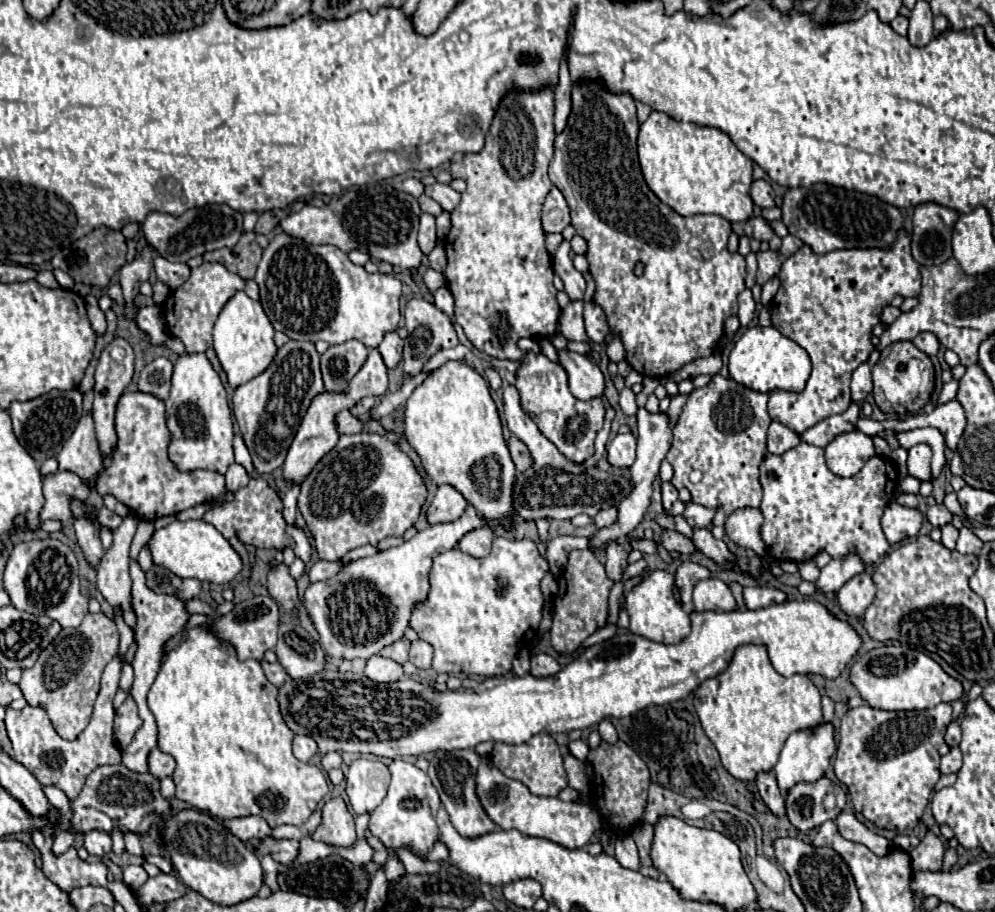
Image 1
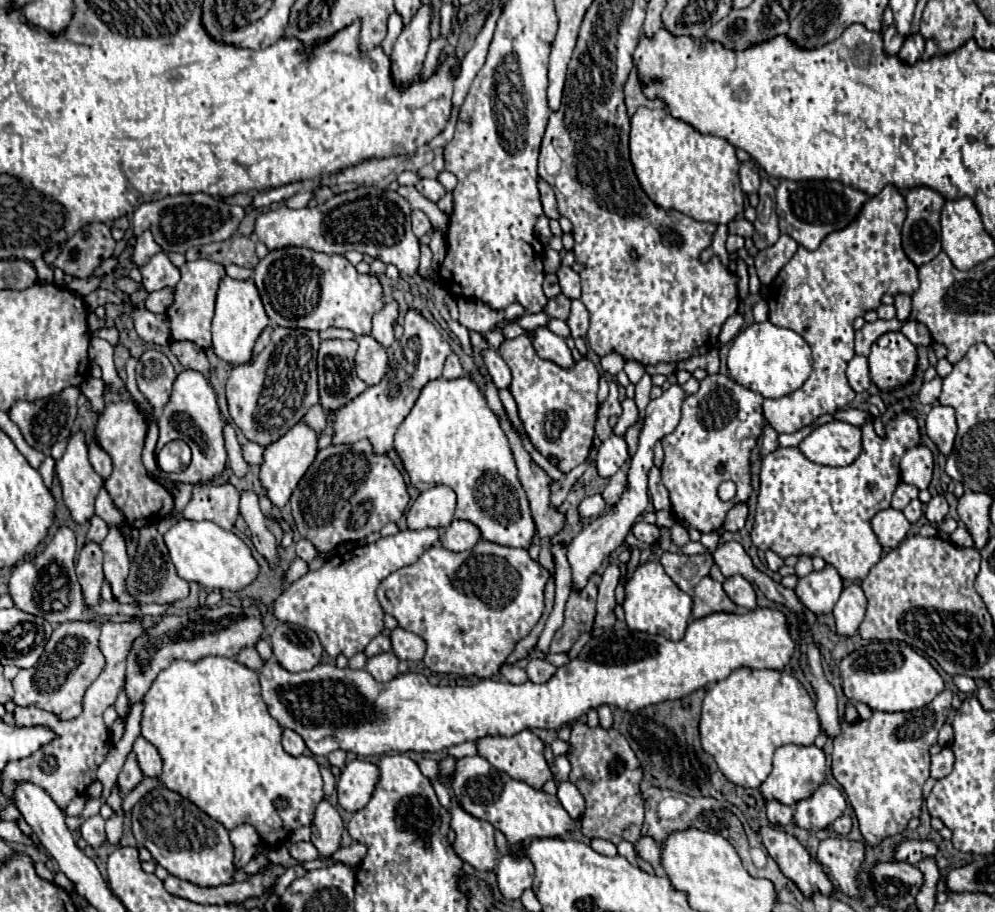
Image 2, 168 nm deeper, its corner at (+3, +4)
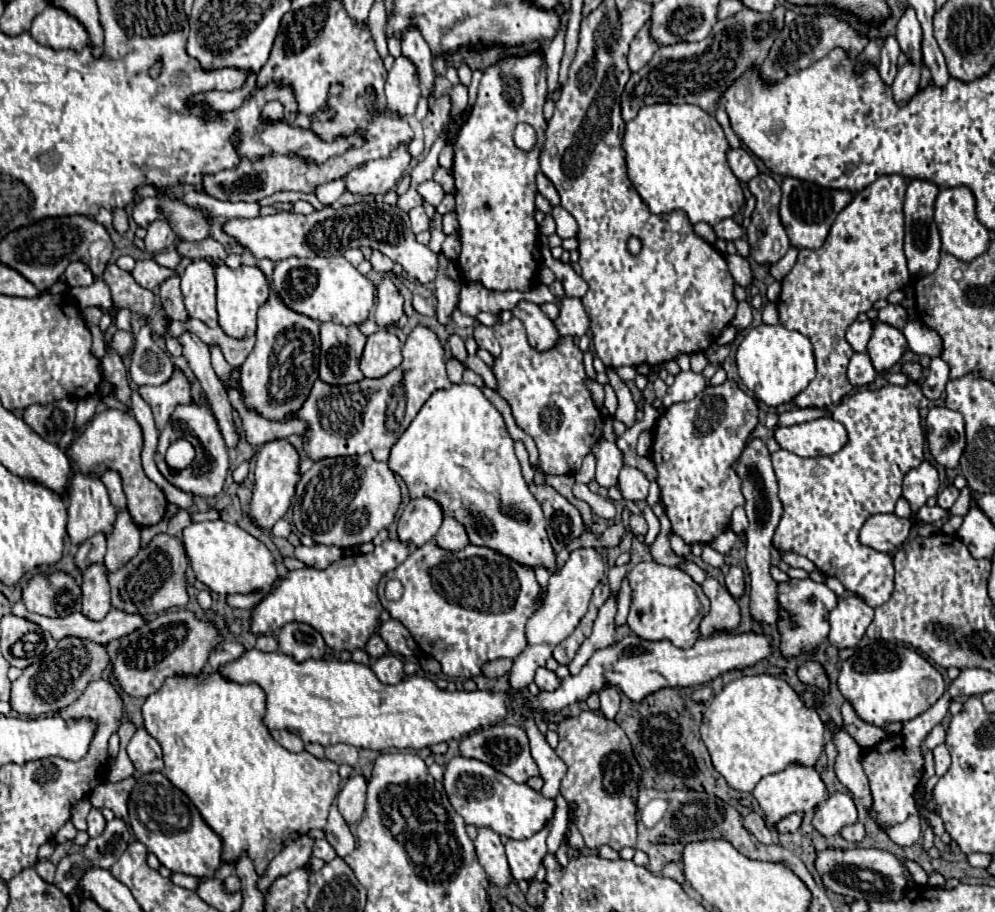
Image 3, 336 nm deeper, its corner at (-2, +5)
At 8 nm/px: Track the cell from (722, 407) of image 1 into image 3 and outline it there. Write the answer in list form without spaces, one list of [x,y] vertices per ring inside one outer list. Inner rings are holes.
[[[726,381],[718,387],[708,385],[702,393],[698,393],[692,401],[684,401],[666,409],[654,427],[650,459],[656,465],[658,477],[656,483],[660,487],[660,499],[668,519],[672,521],[672,533],[682,537],[688,545],[694,543],[712,543],[720,533],[724,533],[730,525],[730,515],[734,507],[744,503],[740,491],[740,479],[732,469],[732,463],[740,457],[748,435],[758,423],[758,401],[746,395],[734,381]]]

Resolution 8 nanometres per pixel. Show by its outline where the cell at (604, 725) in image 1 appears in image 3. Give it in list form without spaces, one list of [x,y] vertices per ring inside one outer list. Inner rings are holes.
[[[602,689],[600,693],[600,705],[606,719],[614,719],[620,705],[620,691],[618,689]]]

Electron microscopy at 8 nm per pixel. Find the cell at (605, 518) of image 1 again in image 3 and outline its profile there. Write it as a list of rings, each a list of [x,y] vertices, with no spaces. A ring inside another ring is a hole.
[[[625,465],[620,471],[616,487],[624,500],[636,502],[646,499],[650,482],[640,470]]]

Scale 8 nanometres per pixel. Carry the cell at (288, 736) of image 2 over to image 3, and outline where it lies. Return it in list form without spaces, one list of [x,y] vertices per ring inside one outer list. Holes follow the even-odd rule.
[[[270,731],[270,735],[274,737],[274,741],[278,741],[284,749],[292,751],[292,753],[300,753],[304,751],[304,743],[298,735],[290,733],[290,731]]]

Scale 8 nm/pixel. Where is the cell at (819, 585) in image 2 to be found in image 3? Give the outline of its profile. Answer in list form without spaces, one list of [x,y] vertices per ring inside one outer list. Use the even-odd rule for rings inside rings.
[[[790,579],[786,583],[778,583],[778,609],[788,611],[788,617],[778,615],[778,631],[780,631],[780,653],[784,659],[798,657],[806,651],[816,651],[816,647],[828,635],[828,613],[838,603],[838,597],[824,583],[816,583],[812,579]]]

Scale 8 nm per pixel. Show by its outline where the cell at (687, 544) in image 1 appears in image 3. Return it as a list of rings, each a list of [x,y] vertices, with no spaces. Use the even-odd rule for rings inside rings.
[[[638,513],[638,515],[630,515],[630,521],[628,521],[628,527],[630,527],[630,531],[634,533],[634,535],[640,535],[640,533],[646,533],[648,531],[648,525],[646,525],[646,521],[644,521],[644,517]]]

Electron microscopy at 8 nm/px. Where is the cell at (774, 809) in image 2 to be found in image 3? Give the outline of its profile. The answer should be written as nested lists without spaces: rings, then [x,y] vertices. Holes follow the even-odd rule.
[[[792,813],[786,819],[782,819],[776,825],[776,829],[778,829],[778,833],[794,833],[800,827],[800,823],[802,823],[802,813]]]

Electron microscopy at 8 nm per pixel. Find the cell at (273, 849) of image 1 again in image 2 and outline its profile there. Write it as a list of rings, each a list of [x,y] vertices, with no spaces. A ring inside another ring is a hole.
[[[297,842],[297,844],[291,844],[289,854],[291,854],[297,862],[305,862],[305,860],[315,860],[315,858],[319,858],[319,852],[315,850],[315,846],[313,846],[311,842]]]

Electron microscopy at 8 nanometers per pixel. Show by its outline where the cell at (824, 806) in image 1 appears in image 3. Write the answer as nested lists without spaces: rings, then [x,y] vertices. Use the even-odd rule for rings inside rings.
[[[834,793],[816,807],[812,825],[820,835],[832,837],[840,833],[842,827],[852,825],[856,819],[858,819],[858,813],[852,797],[846,793]]]

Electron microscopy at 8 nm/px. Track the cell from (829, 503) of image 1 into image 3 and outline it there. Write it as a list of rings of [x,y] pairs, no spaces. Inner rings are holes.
[[[908,361],[902,365],[902,373],[908,377],[904,387],[884,385],[876,391],[858,391],[832,407],[832,411],[842,411],[842,425],[848,431],[848,443],[838,453],[814,459],[804,459],[784,449],[772,453],[772,463],[780,485],[780,501],[784,505],[784,515],[774,533],[774,547],[808,557],[822,575],[836,577],[850,593],[858,595],[872,609],[890,599],[894,591],[894,565],[892,555],[860,545],[858,531],[870,515],[894,513],[896,501],[902,495],[904,475],[924,461],[924,431],[918,413],[918,403],[922,399],[918,381],[924,375],[924,367]]]

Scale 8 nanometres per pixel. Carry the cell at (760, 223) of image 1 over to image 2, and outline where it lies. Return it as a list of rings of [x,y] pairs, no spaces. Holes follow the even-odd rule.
[[[737,218],[729,222],[729,234],[739,234],[743,238],[751,238],[753,236],[753,224],[745,218]]]

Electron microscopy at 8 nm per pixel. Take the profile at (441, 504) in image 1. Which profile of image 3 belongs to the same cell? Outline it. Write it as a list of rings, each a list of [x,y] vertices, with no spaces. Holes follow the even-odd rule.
[[[412,499],[398,519],[398,539],[412,547],[420,547],[434,539],[442,519],[442,509],[434,499]]]

